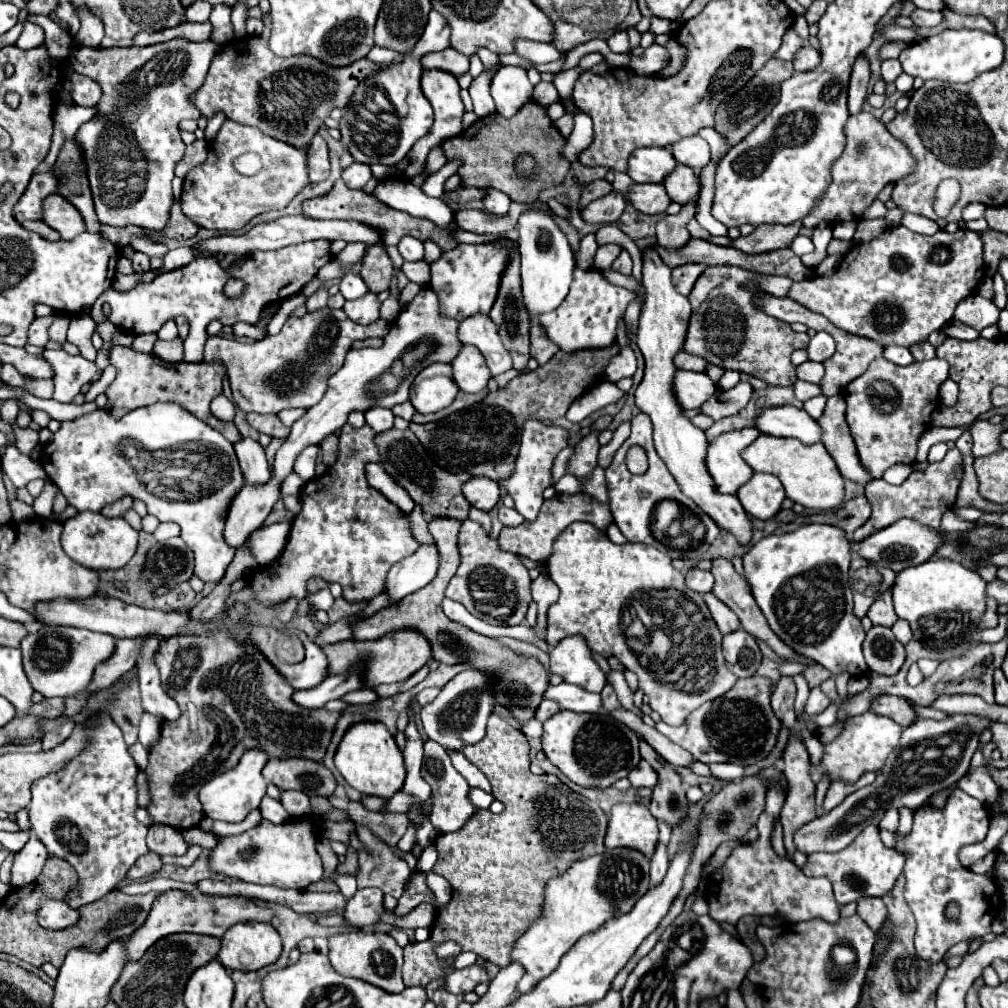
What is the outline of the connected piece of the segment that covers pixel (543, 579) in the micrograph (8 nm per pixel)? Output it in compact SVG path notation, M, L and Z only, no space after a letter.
M540 575L538 579L532 581L532 599L538 605L538 631L546 631L546 611L548 607L558 599L558 587L552 583L550 577Z

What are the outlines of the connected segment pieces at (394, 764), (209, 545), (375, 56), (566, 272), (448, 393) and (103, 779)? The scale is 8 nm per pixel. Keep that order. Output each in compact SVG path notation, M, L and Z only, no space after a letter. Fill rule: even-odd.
M356 723L352 725L334 757L336 769L342 773L346 783L360 791L362 795L376 795L380 799L390 799L404 783L404 759L394 737L382 723Z
M154 403L150 407L134 409L122 419L114 419L108 411L92 411L72 421L64 421L60 423L60 431L54 433L54 439L42 447L40 463L48 479L64 493L68 505L78 511L100 511L104 505L110 505L124 495L144 501L148 513L158 521L180 525L180 537L192 549L196 559L196 577L212 583L218 583L224 577L226 567L236 553L226 545L222 535L224 513L228 511L230 499L238 489L242 489L242 471L234 455L234 445L222 437L222 433L184 411L178 403Z
M430 11L428 25L412 51L402 55L398 51L374 47L368 53L368 59L382 65L382 69L378 69L374 75L368 75L354 89L354 95L352 95L350 103L346 105L344 115L340 119L342 143L346 145L348 153L354 157L354 161L366 163L366 165L372 165L372 163L396 165L406 157L406 153L412 149L412 145L430 131L434 115L432 115L432 105L420 91L420 75L422 75L420 59L432 51L438 51L438 43L440 43L440 51L446 49L448 39L450 39L450 27L448 27L446 19L442 19L442 15L438 11ZM376 91L384 93L384 97L388 99L388 103L392 107L390 111L370 109L370 103L374 105Z
M528 209L518 219L518 233L520 233L520 257L522 257L522 295L524 307L528 311L528 319L534 321L538 315L552 311L558 307L572 283L572 273L576 269L574 251L568 245L566 235L558 229L554 219L540 209Z
M446 363L428 365L410 385L410 403L418 413L436 413L448 407L458 393L452 379L452 367Z
M106 711L94 713L88 721L92 727L86 733L86 747L64 769L32 785L28 811L32 829L48 853L66 859L78 873L76 887L64 899L74 909L116 889L136 859L148 853L148 827L134 817L138 767L128 753L122 731Z

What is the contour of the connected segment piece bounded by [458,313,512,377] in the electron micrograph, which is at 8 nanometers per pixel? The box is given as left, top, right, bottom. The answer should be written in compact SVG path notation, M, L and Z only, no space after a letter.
M474 313L474 315L466 317L464 321L460 321L458 339L462 343L470 343L480 349L493 377L512 369L512 359L510 359L508 351L502 347L498 331L488 315Z

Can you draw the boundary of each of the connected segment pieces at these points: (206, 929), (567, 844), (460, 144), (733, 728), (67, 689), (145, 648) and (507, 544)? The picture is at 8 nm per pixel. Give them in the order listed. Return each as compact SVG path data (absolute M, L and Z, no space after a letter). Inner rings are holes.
M166 891L160 893L152 905L152 911L142 927L134 931L124 941L126 947L126 959L132 963L138 957L142 957L148 947L152 947L158 939L164 939L172 933L202 933L212 937L222 937L226 930L236 923L244 921L270 921L274 917L274 911L268 907L262 907L250 899L242 897L218 897L218 895L204 895L204 893L184 893L184 891Z
M490 715L486 737L474 745L466 745L462 753L486 775L486 779L492 783L492 795L496 795L496 799L500 799L506 809L500 815L480 809L460 831L436 837L434 843L438 847L438 861L434 865L434 873L450 881L452 899L444 909L438 909L436 923L430 929L430 939L404 947L402 975L406 987L426 987L432 979L438 979L446 967L452 967L454 961L440 961L434 955L434 945L450 939L456 941L464 951L474 951L478 957L498 967L506 967L510 963L514 939L518 939L518 935L522 935L522 931L526 931L526 927L530 927L530 923L542 911L542 891L546 881L568 871L574 861L604 851L604 835L608 827L606 813L598 807L598 803L572 793L558 777L534 775L530 771L528 739L520 729L512 727L498 715Z
M530 101L510 119L496 117L496 113L478 119L460 135L446 139L444 153L448 159L460 157L464 161L464 165L458 169L458 175L462 177L462 187L492 187L506 193L512 201L532 203L538 199L538 193L542 189L560 185L564 181L570 169L570 163L558 155L564 143L566 139L554 127L546 109ZM520 155L532 155L536 161L536 169L530 179L520 177L514 171L514 163Z
M746 677L722 697L702 703L680 727L658 721L654 727L676 745L690 751L702 763L738 763L748 765L764 759L776 745L782 723L770 707L772 683L768 677Z
M44 627L22 641L22 665L32 689L38 691L42 697L70 697L88 687L94 675L94 667L112 655L114 645L116 639L106 633L76 627Z
M156 637L144 641L142 647L140 647L140 657L136 661L136 665L138 665L138 677L140 677L142 707L148 713L154 713L156 717L172 721L172 719L180 717L180 709L178 709L176 701L170 699L168 693L160 685L158 667L154 665L154 653L156 653L158 645L160 645L160 641Z
M574 493L574 495L558 495L558 497L552 497L548 501L544 501L540 513L538 513L538 519L536 521L524 521L522 525L518 527L504 527L500 531L500 537L498 537L498 543L504 551L510 551L514 555L526 555L528 559L532 561L538 561L538 563L546 563L546 557L552 555L552 545L554 545L554 539L572 523L576 521L586 521L586 523L592 523L596 529L600 529L602 533L606 533L608 525L612 523L612 515L610 515L610 509L608 509L608 503L600 503L598 499L586 495L586 493Z

